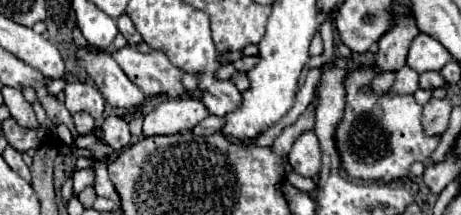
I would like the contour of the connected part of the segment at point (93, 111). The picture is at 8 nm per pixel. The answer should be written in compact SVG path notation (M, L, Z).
M80 81L78 83L68 83L64 93L66 93L66 109L70 113L86 111L94 119L102 117L104 99L102 99L98 87L92 81L88 81L88 83L80 83Z

